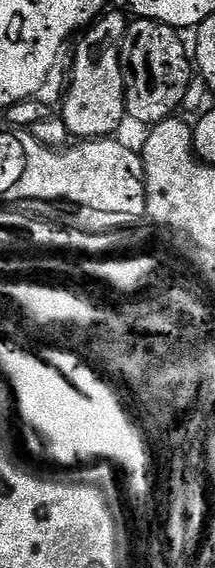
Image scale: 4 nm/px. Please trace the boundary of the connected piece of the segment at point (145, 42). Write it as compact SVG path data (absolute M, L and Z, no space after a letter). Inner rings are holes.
M135 18L128 23L126 38L122 44L122 72L124 81L124 100L126 102L125 114L131 118L136 118L141 122L145 122L149 125L159 123L162 120L170 119L176 112L174 112L186 98L189 88L191 86L191 78L195 76L195 68L191 59L191 54L187 45L181 40L182 36L176 29L169 27L168 24L159 23L156 20Z

